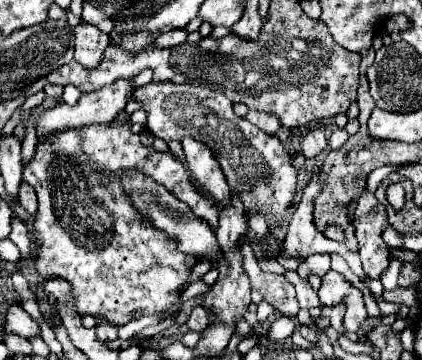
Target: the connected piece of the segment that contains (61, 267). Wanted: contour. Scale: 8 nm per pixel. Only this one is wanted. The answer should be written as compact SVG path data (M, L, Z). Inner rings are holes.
M90 125L90 127L76 127L64 129L54 139L36 145L34 157L24 165L22 179L34 187L38 195L38 213L34 215L34 231L32 239L36 245L36 259L34 267L44 281L50 279L64 279L72 287L72 297L78 315L92 315L104 317L114 325L126 325L132 319L140 319L144 315L160 313L162 319L178 315L182 309L180 293L188 283L192 267L200 261L200 257L182 253L176 247L176 241L140 215L140 211L130 203L128 193L120 183L122 171L138 171L150 175L158 185L164 185L176 199L186 203L192 213L206 221L212 229L218 227L218 213L220 209L212 199L208 199L196 185L190 181L190 175L180 159L172 153L158 153L152 147L144 147L140 137L130 131L130 125ZM98 171L106 171L112 177L106 185L100 183Z

